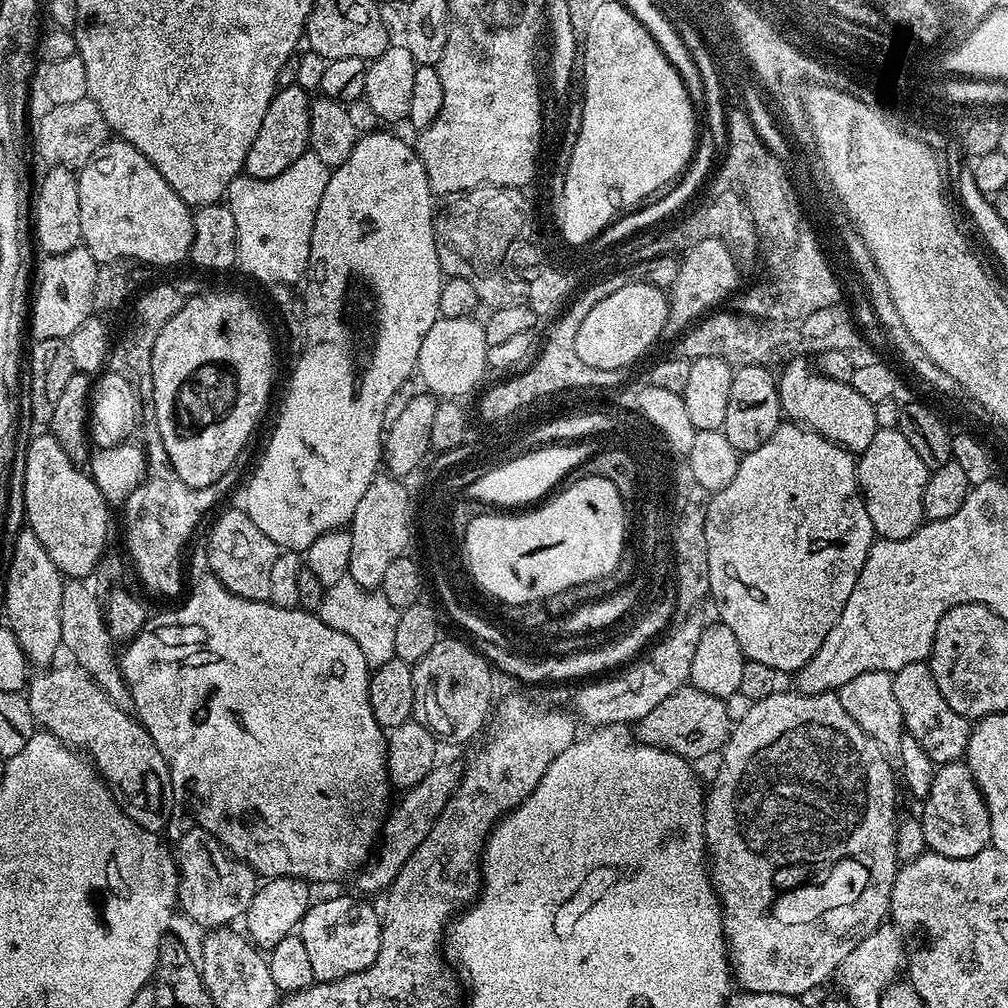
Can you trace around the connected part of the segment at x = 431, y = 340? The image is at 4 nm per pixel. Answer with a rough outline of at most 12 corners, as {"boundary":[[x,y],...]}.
{"boundary":[[440,317],[423,336],[417,377],[429,393],[462,398],[490,349],[471,317]]}

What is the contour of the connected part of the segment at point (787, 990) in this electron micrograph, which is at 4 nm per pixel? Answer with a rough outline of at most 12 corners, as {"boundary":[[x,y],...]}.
{"boundary":[[751,701],[704,846],[735,983],[804,998],[889,919],[889,753]]}

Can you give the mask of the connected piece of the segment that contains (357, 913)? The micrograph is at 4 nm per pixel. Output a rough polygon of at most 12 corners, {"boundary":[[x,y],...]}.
{"boundary":[[356,894],[317,899],[300,920],[314,978],[378,958],[381,913]]}

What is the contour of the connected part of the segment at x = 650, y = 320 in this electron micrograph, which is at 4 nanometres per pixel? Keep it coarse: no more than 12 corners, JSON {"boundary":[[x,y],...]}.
{"boundary":[[655,283],[614,290],[578,330],[586,366],[627,369],[664,335]]}

